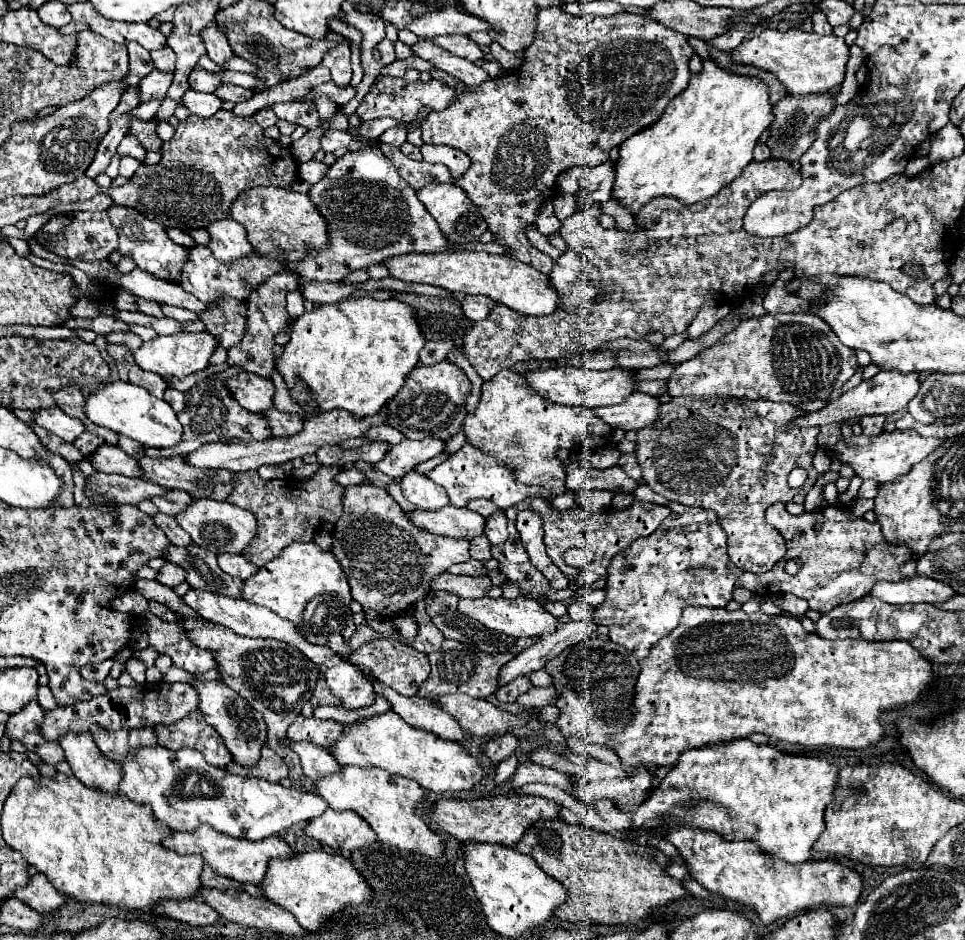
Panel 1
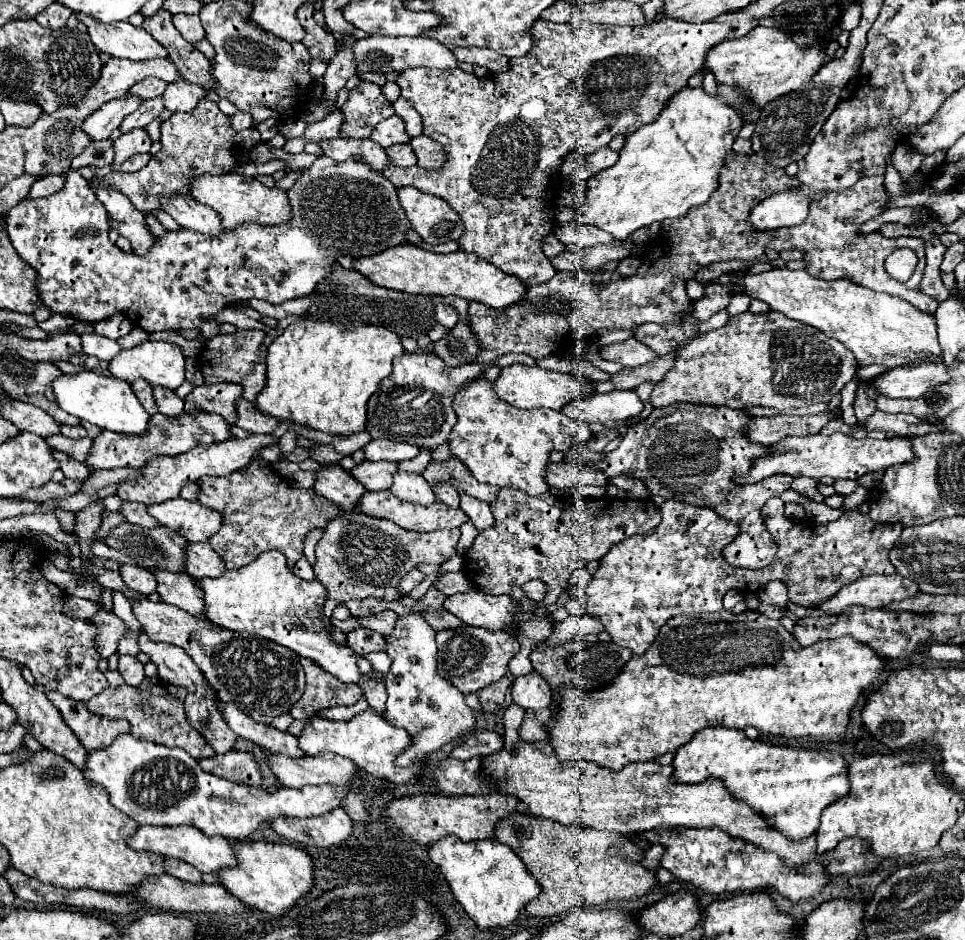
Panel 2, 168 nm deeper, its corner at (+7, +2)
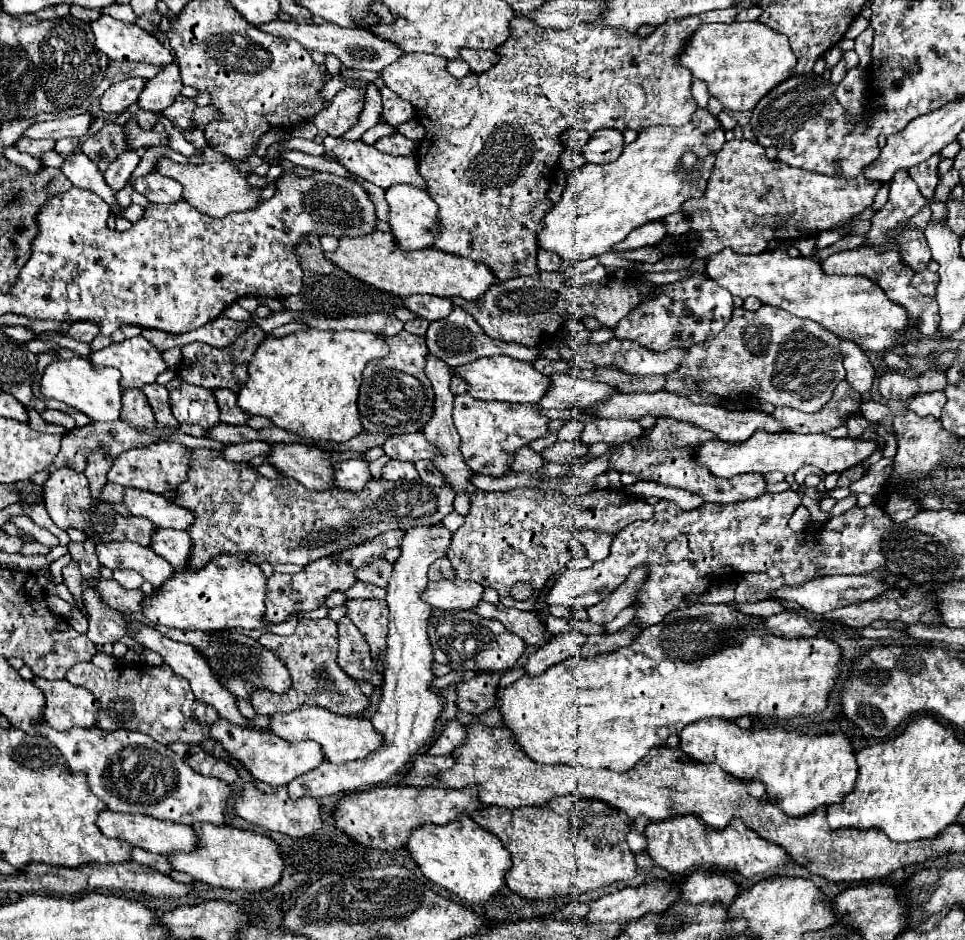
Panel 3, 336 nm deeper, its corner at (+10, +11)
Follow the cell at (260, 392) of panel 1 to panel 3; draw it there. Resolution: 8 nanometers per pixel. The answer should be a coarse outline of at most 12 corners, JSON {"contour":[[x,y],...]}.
{"contour":[[183,383],[169,393],[179,423],[221,423],[211,389]]}

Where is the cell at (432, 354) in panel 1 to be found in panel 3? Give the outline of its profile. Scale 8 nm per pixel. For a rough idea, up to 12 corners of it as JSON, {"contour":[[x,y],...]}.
{"contour":[[425,319],[405,323],[405,331],[425,335],[429,323]]}

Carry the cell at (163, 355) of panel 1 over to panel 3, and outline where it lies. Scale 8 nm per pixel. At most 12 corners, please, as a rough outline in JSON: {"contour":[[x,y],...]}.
{"contour":[[143,335],[91,353],[117,367],[123,389],[153,383],[169,369]]}

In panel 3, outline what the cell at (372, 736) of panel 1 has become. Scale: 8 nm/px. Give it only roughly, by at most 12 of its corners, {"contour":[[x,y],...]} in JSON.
{"contour":[[303,705],[269,729],[317,741],[327,761],[363,759],[383,745],[369,719]]}

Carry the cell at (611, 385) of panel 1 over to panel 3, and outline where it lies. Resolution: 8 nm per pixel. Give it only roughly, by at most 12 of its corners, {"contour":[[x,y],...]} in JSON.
{"contour":[[481,357],[453,373],[483,401],[539,403],[551,379],[533,363]]}

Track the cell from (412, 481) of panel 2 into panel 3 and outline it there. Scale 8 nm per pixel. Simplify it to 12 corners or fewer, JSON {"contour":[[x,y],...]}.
{"contour":[[389,461],[383,479],[413,481],[419,479],[413,463]]}

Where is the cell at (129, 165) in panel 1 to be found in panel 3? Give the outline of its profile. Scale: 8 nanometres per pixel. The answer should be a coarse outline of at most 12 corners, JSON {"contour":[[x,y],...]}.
{"contour":[[135,119],[123,125],[129,149],[167,145],[167,133],[143,131]]}

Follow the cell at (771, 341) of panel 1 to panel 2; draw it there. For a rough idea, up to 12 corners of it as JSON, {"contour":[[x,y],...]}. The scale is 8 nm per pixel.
{"contour":[[778,312],[692,338],[654,386],[672,404],[830,402],[854,354]]}

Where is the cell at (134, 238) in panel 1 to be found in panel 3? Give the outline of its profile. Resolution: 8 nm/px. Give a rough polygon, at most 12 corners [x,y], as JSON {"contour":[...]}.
{"contour":[[69,155],[63,173],[97,193],[117,215],[125,211],[103,171],[85,155]]}

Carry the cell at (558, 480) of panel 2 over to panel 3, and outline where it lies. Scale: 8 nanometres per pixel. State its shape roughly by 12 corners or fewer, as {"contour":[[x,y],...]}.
{"contour":[[531,447],[515,453],[513,471],[537,473],[547,465]]}

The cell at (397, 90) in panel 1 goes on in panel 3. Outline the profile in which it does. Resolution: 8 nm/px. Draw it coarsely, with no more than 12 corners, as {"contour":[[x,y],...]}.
{"contour":[[347,85],[313,123],[341,137],[359,123],[365,89]]}

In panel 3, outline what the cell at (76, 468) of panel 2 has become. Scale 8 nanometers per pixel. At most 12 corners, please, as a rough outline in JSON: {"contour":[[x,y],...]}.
{"contour":[[61,467],[45,483],[53,523],[95,543],[151,545],[155,523],[95,505],[83,471]]}

